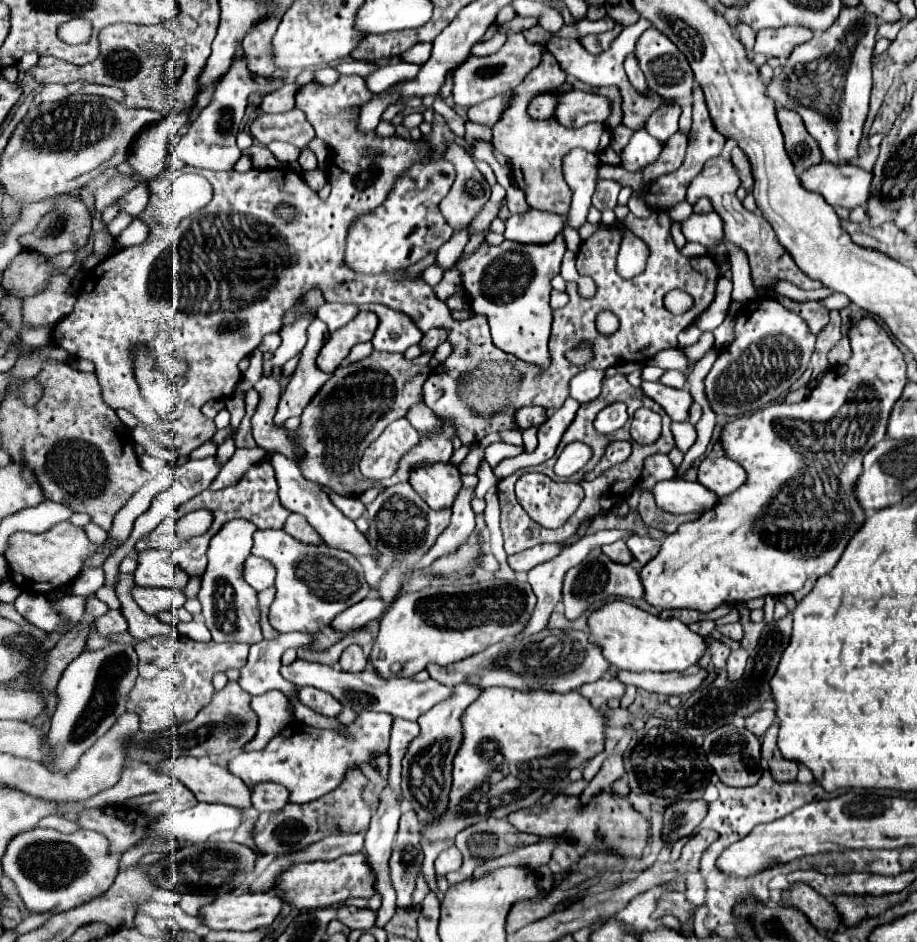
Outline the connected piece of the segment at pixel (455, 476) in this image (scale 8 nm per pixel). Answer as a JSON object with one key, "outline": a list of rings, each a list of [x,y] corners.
{"outline":[[[449,462],[419,466],[411,474],[409,484],[433,510],[451,508],[455,502],[455,494],[459,494],[459,490],[463,488],[459,470]]]}

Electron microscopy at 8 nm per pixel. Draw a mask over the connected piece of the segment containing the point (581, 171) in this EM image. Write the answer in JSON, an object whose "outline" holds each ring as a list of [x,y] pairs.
{"outline":[[[575,148],[563,158],[563,174],[569,188],[573,190],[573,202],[571,202],[571,210],[567,214],[565,224],[575,230],[581,228],[587,220],[587,210],[591,206],[591,196],[595,192],[599,178],[598,157],[596,153],[588,152],[583,148]]]}

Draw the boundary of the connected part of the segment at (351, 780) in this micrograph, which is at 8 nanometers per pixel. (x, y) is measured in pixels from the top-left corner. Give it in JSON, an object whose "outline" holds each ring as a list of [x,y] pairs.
{"outline":[[[349,770],[345,780],[327,796],[307,802],[307,804],[287,804],[283,810],[275,812],[275,814],[261,814],[257,828],[253,832],[257,850],[261,850],[263,854],[273,852],[277,856],[281,854],[289,854],[289,852],[297,852],[307,848],[311,842],[317,842],[329,834],[337,834],[337,832],[359,832],[361,828],[369,826],[369,806],[367,802],[363,802],[361,792],[367,784],[367,778],[361,774],[361,770]]]}

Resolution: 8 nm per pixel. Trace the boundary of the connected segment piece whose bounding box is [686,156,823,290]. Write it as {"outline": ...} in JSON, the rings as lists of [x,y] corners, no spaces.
{"outline":[[[719,156],[719,158],[711,158],[705,162],[703,170],[691,180],[686,193],[686,200],[695,206],[695,202],[700,198],[709,198],[713,208],[721,214],[723,224],[725,224],[725,240],[733,242],[737,248],[745,250],[745,254],[749,256],[749,264],[751,264],[751,272],[753,272],[753,282],[755,286],[771,286],[775,280],[789,280],[795,286],[803,288],[803,290],[815,290],[821,288],[823,284],[819,280],[811,280],[807,274],[803,274],[799,270],[799,266],[795,264],[795,260],[791,258],[791,254],[787,254],[787,250],[783,246],[779,246],[779,240],[775,238],[775,232],[771,228],[771,224],[755,214],[749,212],[735,196],[735,190],[739,186],[739,176],[735,172],[735,166],[731,164],[729,158]]]}

